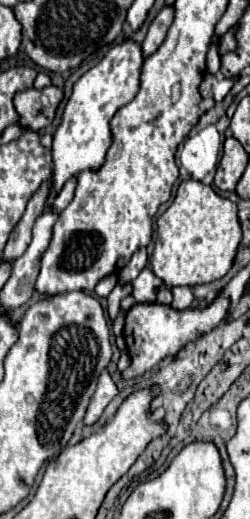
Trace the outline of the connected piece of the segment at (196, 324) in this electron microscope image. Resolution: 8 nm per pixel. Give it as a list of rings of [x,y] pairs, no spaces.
[[[224,295],[216,297],[212,303],[204,307],[190,307],[184,311],[160,303],[136,303],[126,313],[126,323],[124,323],[124,339],[130,355],[130,367],[122,371],[122,377],[134,379],[156,367],[162,359],[176,357],[188,343],[198,341],[204,333],[210,333],[214,327],[218,327],[220,321],[228,315],[228,311],[230,311],[230,299]]]

